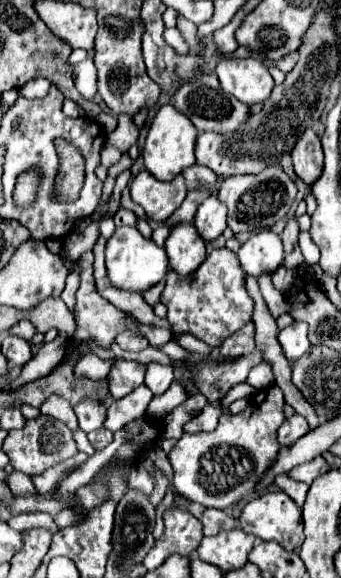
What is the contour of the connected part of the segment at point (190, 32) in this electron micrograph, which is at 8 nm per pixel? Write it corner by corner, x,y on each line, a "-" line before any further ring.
180,16
178,18
178,24
176,24
180,30
182,30
182,34
184,34
184,38
186,38
186,42
190,44
190,48
194,48
194,50
198,50
202,44
196,40
196,26
190,22
190,20
186,20
184,16

